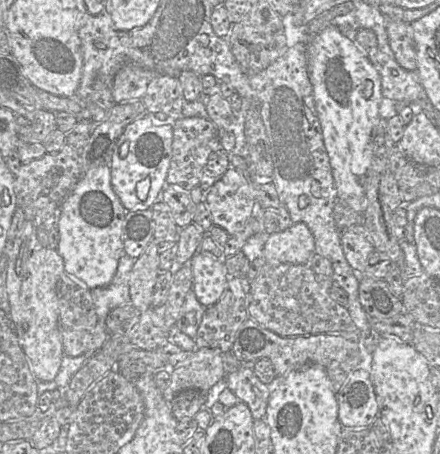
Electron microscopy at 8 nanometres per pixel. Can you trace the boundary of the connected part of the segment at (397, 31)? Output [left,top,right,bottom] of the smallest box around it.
[386,20,417,71]

